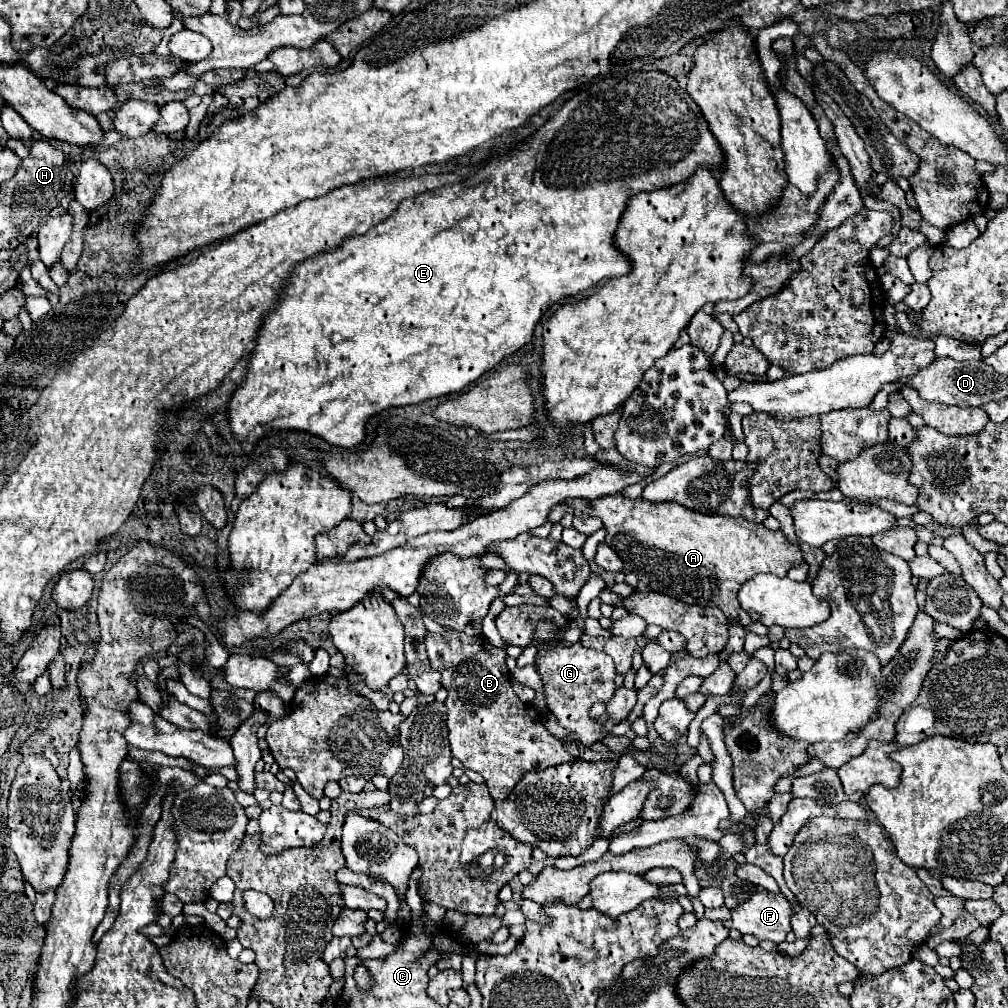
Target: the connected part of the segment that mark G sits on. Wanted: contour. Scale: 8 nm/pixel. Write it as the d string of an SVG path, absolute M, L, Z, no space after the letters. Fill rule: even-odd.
M580 642L574 646L558 646L548 652L538 652L536 664L538 664L538 674L544 680L544 692L546 692L546 704L548 710L558 718L558 722L574 730L580 738L582 744L590 746L598 740L604 738L602 734L602 720L594 720L588 716L588 710L592 704L604 700L608 702L614 694L614 678L616 678L616 668L612 658L608 658L604 652L592 652L584 648Z

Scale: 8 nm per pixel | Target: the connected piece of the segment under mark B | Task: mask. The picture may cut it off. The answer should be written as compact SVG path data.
M446 628L446 634L432 634L428 632L424 638L430 664L434 670L441 674L441 684L448 690L446 708L448 708L448 720L446 726L450 730L450 750L452 756L462 762L464 768L470 768L484 776L486 786L490 790L490 796L494 802L502 802L512 792L512 786L520 782L522 774L528 774L532 770L546 770L550 766L558 766L564 762L576 760L568 754L562 740L554 738L544 722L538 710L532 704L522 704L522 700L514 694L510 672L506 668L506 650L496 648L490 644L490 640L480 632L476 636L468 636L460 630Z

